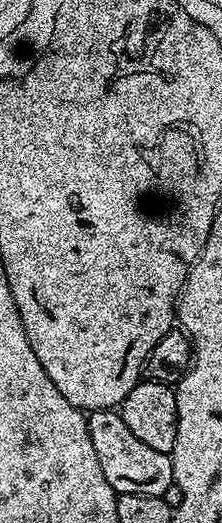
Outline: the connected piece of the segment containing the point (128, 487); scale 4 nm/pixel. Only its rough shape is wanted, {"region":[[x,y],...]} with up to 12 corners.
{"region":[[115,410],[87,416],[101,474],[116,494],[166,497],[168,453]]}

